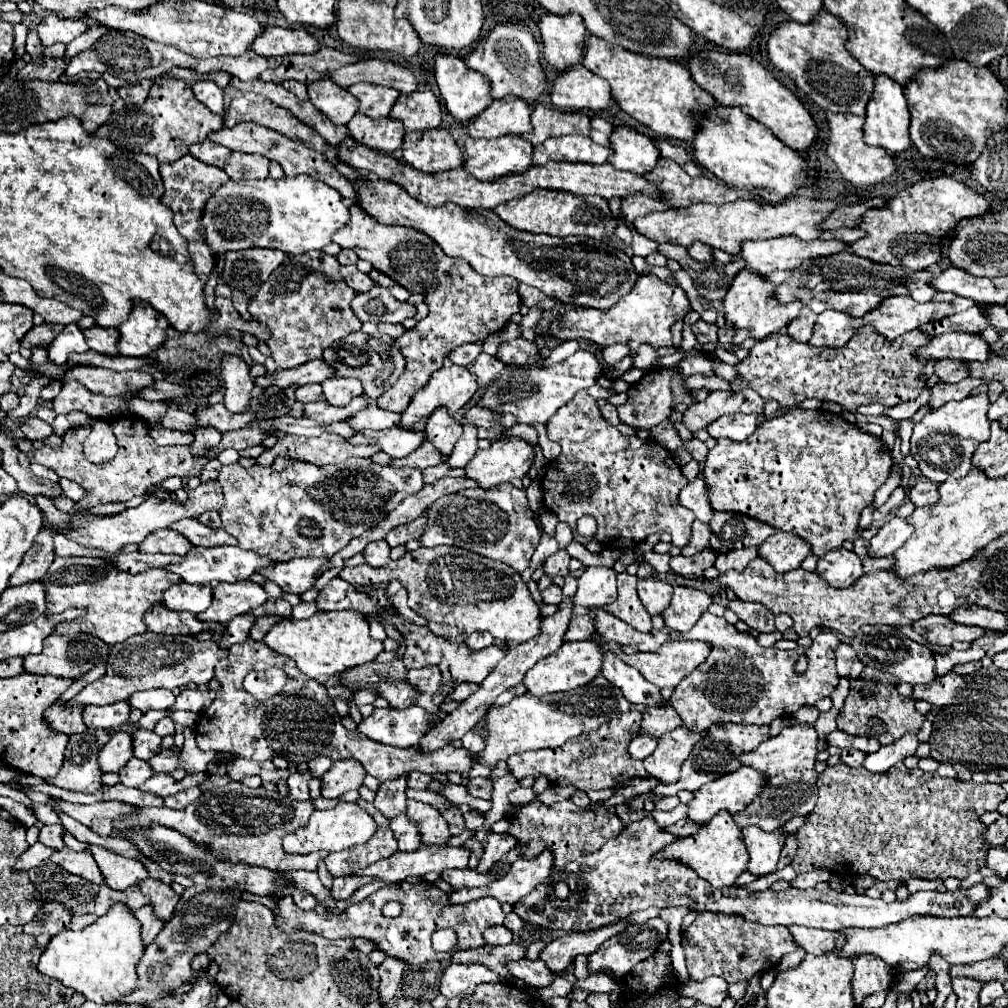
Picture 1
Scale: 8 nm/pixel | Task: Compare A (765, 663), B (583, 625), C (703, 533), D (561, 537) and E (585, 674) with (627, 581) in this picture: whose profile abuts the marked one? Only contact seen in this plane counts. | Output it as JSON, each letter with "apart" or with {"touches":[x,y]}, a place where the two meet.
{"A":{"touches":[625,622]},"B":"apart","C":"apart","D":"apart","E":"apart"}

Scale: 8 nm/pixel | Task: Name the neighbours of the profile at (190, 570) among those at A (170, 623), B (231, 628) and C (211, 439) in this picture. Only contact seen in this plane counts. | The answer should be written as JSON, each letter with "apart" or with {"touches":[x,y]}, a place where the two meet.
{"A":"apart","B":"apart","C":"apart"}

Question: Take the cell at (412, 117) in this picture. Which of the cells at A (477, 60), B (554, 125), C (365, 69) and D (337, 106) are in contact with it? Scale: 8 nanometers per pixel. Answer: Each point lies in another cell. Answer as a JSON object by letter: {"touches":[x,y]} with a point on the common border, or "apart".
{"A":"apart","B":"apart","C":{"touches":[408,93]},"D":"apart"}

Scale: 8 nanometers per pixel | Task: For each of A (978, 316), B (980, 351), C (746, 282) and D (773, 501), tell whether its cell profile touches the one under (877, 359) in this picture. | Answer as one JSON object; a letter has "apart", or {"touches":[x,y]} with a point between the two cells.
{"A":{"touches":[924,333]},"B":{"touches":[918,347]},"C":{"touches":[772,333]},"D":{"touches":[788,408]}}

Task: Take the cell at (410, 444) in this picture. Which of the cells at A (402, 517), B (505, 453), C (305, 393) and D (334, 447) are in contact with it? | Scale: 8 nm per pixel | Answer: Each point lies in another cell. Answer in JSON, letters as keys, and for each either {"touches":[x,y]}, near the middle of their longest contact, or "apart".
{"A":"apart","B":"apart","C":"apart","D":{"touches":[363,444]}}

